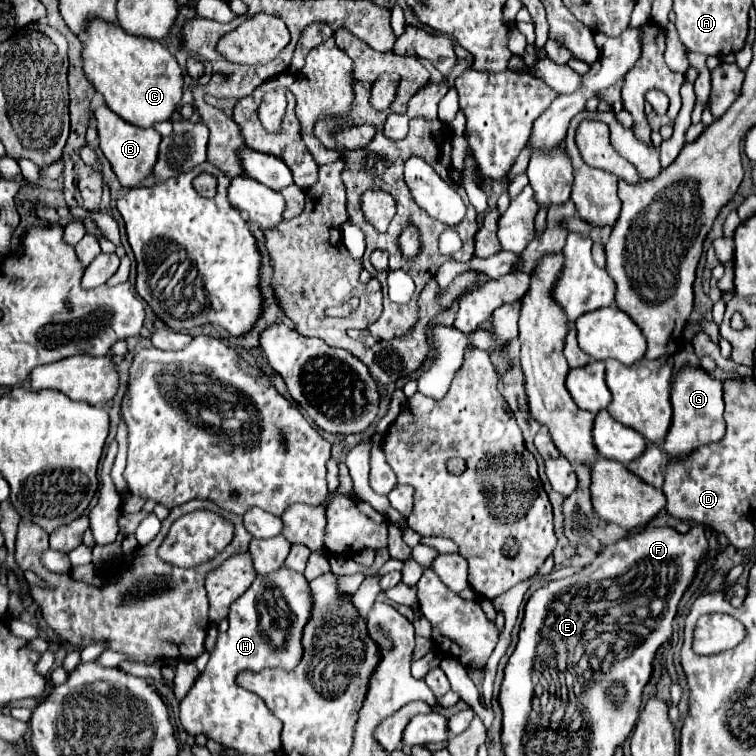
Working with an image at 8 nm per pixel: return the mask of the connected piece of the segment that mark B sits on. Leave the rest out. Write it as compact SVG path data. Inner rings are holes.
M106 104L100 106L94 112L94 116L96 116L98 138L100 138L100 150L104 152L104 156L112 164L112 170L118 176L118 180L124 186L132 188L140 180L150 176L150 170L152 170L152 166L156 162L156 156L158 156L158 144L160 144L162 136L154 128L136 128L136 126L132 126L130 122L126 122L118 114L114 114Z

